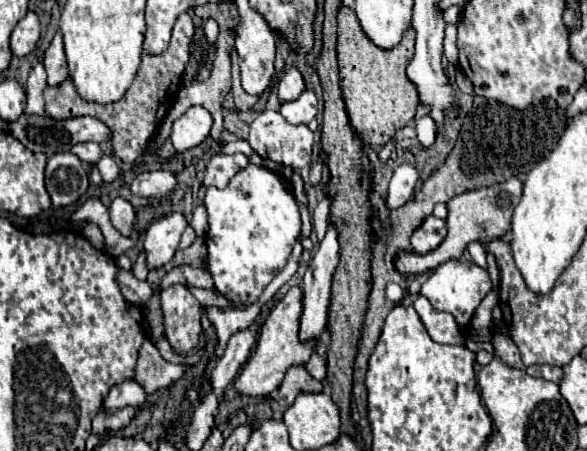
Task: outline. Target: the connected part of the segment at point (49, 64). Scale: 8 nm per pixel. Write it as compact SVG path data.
M57 32L45 52L45 70L47 70L47 84L49 86L59 86L67 76L69 76L69 70L67 70L67 58L65 58L65 52L63 52L63 36L61 32Z

